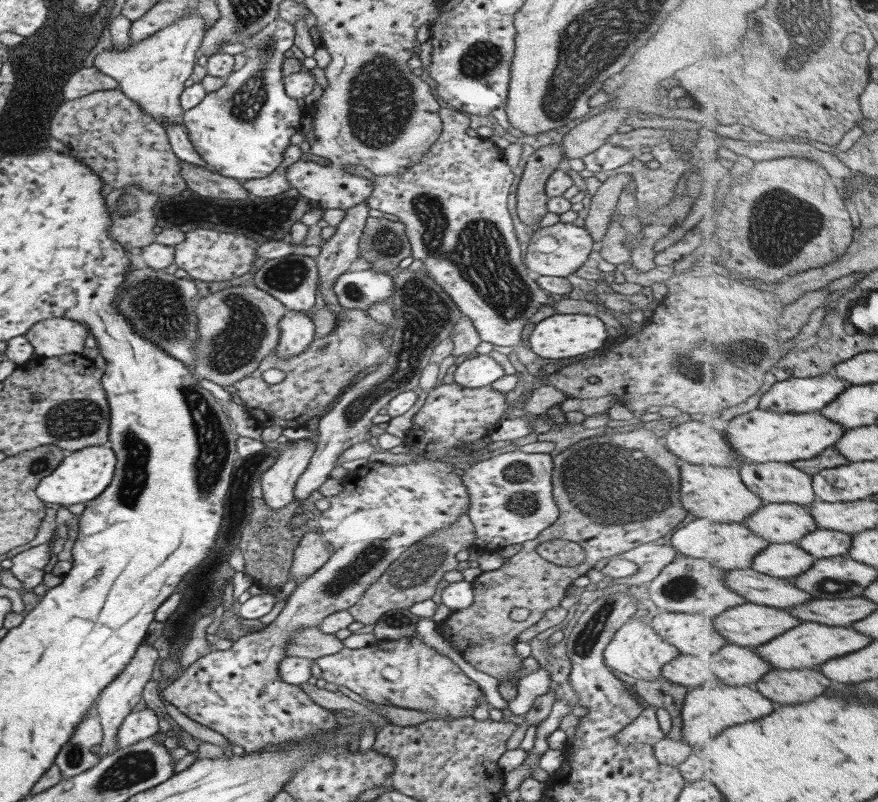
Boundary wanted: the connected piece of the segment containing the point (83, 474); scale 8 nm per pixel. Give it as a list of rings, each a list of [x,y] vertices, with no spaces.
[[[106,444],[86,446],[68,452],[51,473],[39,480],[35,487],[35,495],[43,502],[59,506],[85,503],[99,496],[107,488],[113,478],[114,468],[115,453]]]

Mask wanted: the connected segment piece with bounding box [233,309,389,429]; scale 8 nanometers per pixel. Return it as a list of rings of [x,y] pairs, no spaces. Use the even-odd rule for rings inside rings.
[[[341,309],[337,313],[337,318],[334,320],[335,327],[323,337],[312,339],[309,346],[301,351],[301,353],[292,356],[292,358],[280,358],[275,350],[264,360],[261,360],[257,369],[247,376],[233,382],[235,388],[235,396],[244,402],[244,406],[248,414],[257,422],[258,428],[269,428],[269,426],[279,426],[284,428],[301,428],[305,427],[305,422],[321,416],[341,395],[341,392],[355,382],[357,374],[365,368],[378,366],[389,357],[389,346],[383,344],[383,332],[387,329],[382,329],[381,324],[375,319],[371,319],[366,311],[361,309]],[[267,369],[277,369],[285,373],[282,381],[276,384],[268,384],[261,378],[261,372]]]

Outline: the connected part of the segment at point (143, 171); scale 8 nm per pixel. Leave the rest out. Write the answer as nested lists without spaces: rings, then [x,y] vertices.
[[[117,89],[65,100],[56,109],[49,126],[49,134],[69,149],[72,158],[91,168],[106,189],[137,184],[145,192],[163,194],[166,198],[187,193],[178,159],[168,144],[164,128],[141,113],[140,107]]]

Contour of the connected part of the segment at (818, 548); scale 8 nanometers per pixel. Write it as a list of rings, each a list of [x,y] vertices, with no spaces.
[[[821,529],[811,532],[799,542],[801,548],[813,554],[816,560],[847,556],[852,547],[853,534],[843,531]]]

